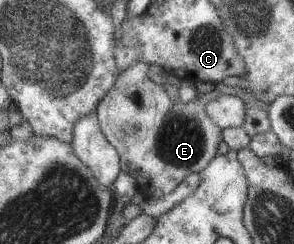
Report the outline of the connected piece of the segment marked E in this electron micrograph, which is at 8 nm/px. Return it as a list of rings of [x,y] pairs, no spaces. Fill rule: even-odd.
[[[138,61],[134,67],[120,74],[116,85],[108,91],[108,95],[100,102],[97,113],[104,135],[118,149],[121,157],[121,170],[136,179],[137,189],[147,199],[162,197],[172,193],[190,173],[202,171],[211,159],[216,157],[216,147],[222,139],[222,130],[207,115],[199,94],[192,101],[184,103],[175,101],[168,95],[164,85],[154,83],[148,75],[150,65],[146,61]]]

